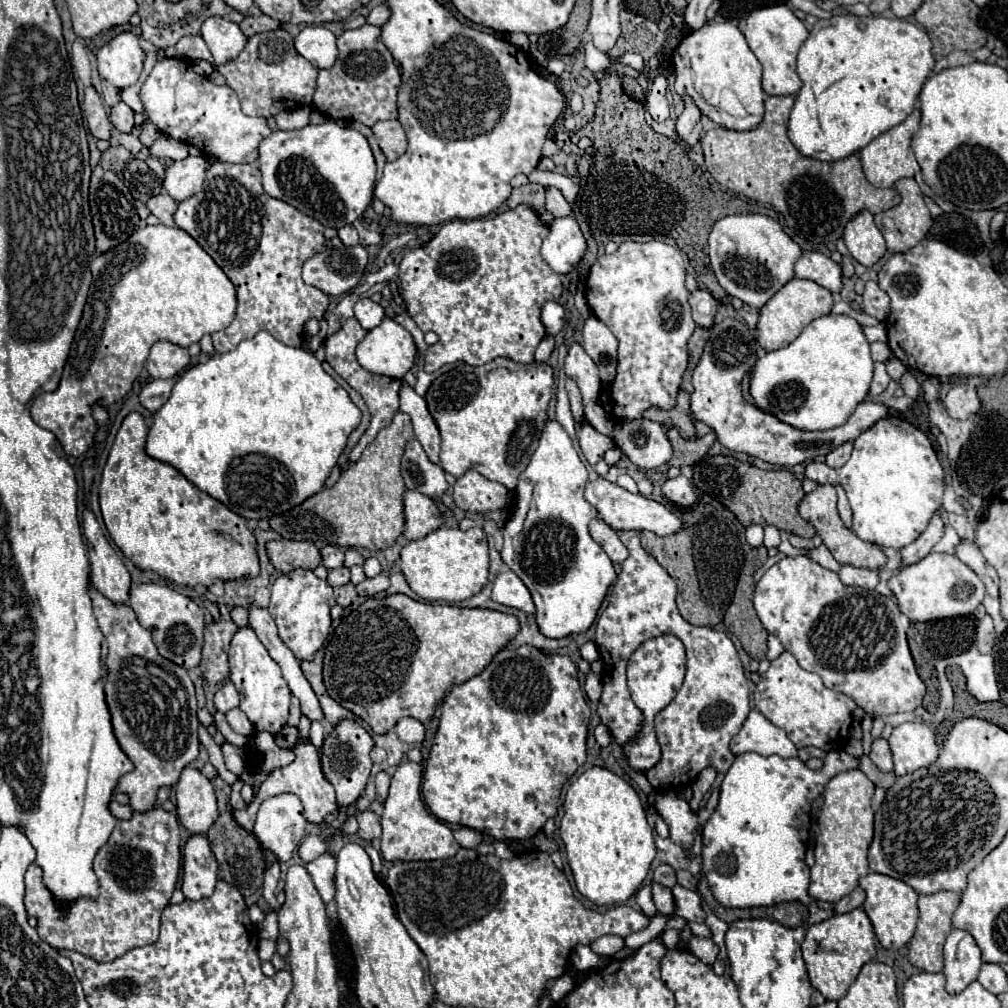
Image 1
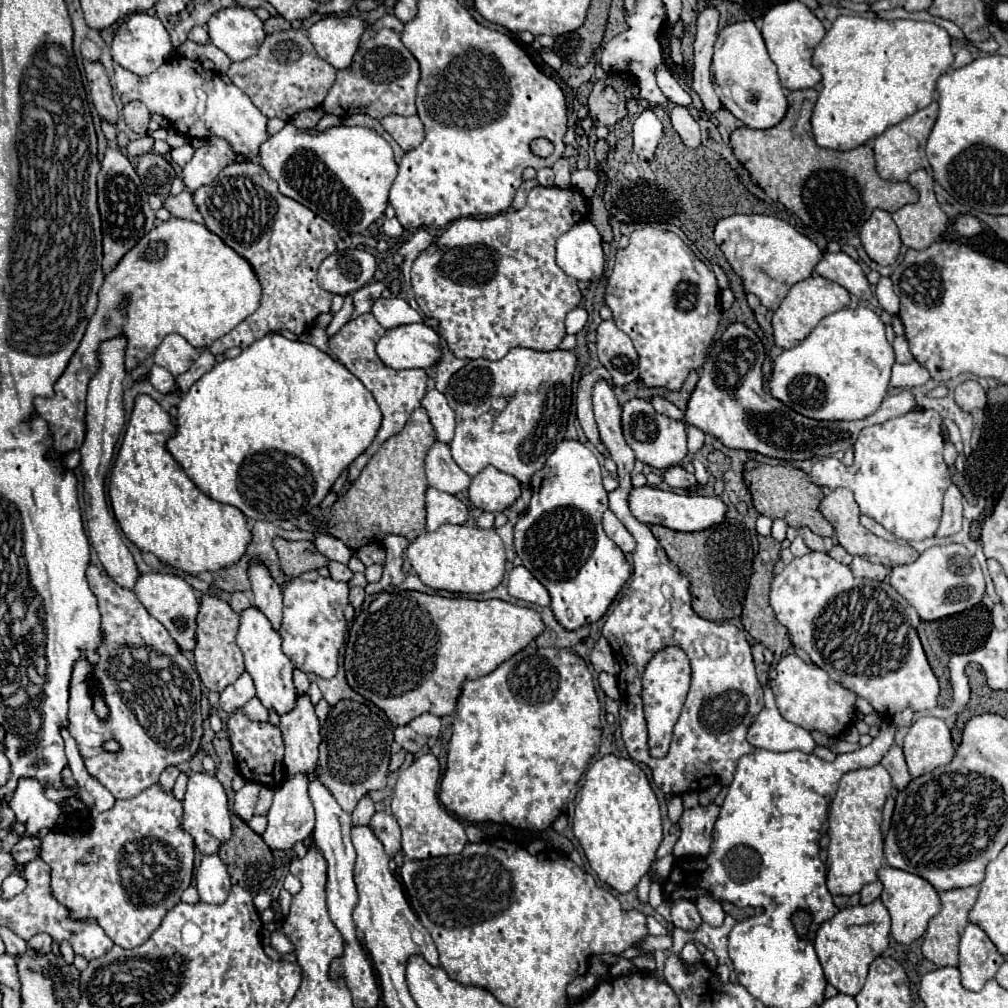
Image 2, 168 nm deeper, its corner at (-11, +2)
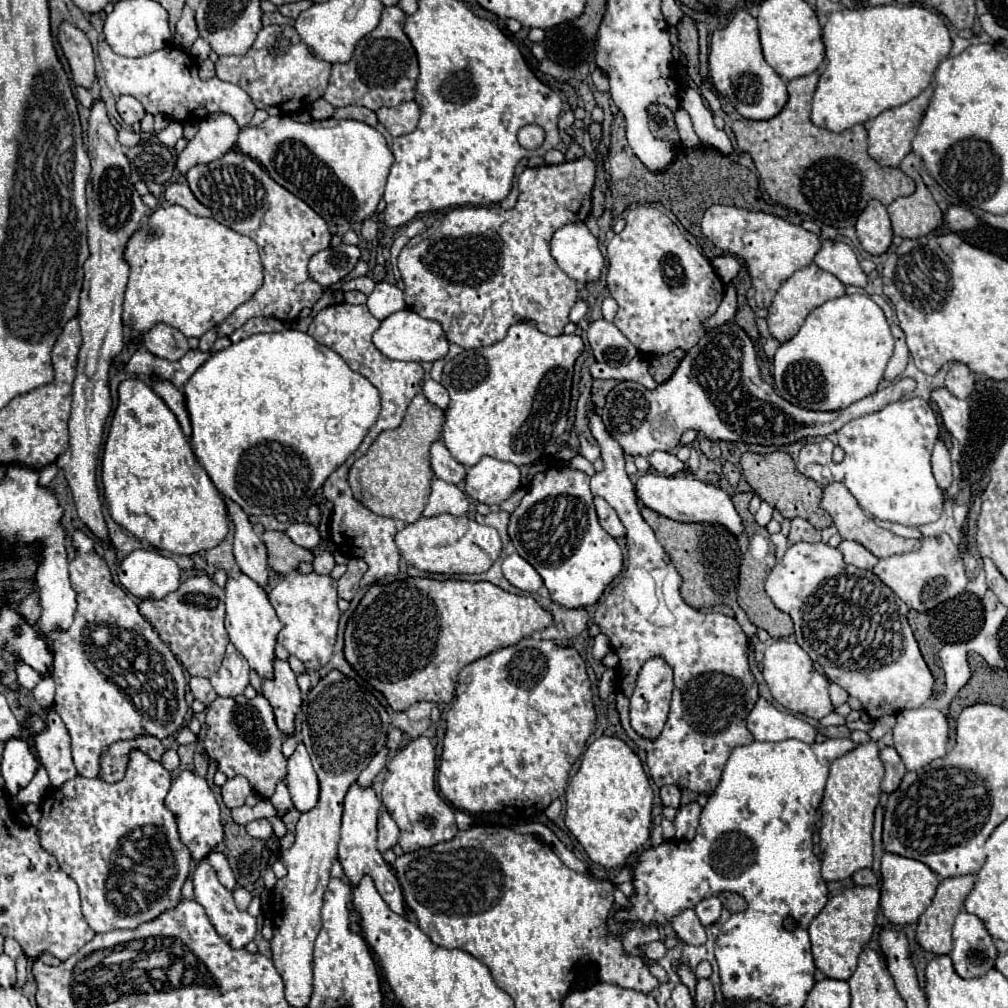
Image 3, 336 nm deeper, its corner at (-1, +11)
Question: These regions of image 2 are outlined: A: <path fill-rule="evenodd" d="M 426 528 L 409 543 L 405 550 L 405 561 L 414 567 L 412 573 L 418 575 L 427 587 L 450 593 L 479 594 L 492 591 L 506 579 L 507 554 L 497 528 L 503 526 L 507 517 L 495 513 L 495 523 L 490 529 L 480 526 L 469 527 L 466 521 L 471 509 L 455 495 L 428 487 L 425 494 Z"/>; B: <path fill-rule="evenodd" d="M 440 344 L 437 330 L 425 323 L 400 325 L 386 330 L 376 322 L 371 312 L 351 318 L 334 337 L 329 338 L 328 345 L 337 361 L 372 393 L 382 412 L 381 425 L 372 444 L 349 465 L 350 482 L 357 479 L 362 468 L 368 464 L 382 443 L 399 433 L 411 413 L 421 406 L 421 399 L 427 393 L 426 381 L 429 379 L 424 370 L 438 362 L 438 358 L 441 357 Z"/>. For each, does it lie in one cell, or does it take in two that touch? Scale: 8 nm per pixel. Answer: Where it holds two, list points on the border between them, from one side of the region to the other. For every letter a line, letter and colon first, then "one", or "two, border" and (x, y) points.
A: two, border (464, 524), (444, 523), (434, 530), (425, 532)
B: two, border (387, 330), (374, 345), (377, 356), (385, 364), (393, 368), (418, 367), (424, 369)

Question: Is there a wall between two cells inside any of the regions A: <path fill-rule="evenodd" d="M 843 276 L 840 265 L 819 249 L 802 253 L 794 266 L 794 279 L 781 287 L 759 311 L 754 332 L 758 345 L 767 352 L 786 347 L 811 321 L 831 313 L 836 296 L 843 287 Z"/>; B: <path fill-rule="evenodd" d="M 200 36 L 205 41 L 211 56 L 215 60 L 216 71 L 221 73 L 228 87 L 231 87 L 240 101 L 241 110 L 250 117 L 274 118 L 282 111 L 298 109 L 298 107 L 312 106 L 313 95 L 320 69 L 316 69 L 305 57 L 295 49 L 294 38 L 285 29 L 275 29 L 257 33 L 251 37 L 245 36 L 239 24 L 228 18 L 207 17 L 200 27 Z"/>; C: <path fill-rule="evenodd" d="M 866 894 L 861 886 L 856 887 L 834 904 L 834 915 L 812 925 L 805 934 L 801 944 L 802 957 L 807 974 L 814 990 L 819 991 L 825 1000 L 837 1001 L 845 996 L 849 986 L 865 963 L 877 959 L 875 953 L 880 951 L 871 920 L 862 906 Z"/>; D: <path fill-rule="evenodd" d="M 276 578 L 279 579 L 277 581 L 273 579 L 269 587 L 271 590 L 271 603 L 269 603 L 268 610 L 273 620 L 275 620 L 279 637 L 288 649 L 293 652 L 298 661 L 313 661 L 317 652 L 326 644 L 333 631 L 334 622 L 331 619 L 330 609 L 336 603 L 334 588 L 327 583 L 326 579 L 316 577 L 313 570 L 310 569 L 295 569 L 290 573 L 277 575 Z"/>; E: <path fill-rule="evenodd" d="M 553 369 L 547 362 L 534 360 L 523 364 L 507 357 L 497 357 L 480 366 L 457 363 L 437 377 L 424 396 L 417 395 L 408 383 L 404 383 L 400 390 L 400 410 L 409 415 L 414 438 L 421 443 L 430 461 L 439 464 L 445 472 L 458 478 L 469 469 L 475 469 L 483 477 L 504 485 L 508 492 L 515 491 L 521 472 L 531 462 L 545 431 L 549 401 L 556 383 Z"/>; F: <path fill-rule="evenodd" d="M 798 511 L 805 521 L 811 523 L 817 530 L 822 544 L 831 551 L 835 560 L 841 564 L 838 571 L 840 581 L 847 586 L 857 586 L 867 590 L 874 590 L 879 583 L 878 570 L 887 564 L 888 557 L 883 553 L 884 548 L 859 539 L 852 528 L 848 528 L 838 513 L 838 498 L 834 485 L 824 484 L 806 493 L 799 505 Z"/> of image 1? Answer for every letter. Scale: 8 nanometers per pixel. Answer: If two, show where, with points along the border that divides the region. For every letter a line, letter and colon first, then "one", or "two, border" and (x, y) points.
A: two, border (794, 277), (814, 280), (827, 288), (835, 296)
B: two, border (248, 38), (244, 47), (234, 58), (216, 66)
C: two, border (861, 908), (853, 908), (846, 912), (834, 914)
D: one
E: two, border (424, 396), (425, 404), (440, 434), (438, 463)
F: two, border (841, 566), (843, 564), (851, 564), (877, 570)

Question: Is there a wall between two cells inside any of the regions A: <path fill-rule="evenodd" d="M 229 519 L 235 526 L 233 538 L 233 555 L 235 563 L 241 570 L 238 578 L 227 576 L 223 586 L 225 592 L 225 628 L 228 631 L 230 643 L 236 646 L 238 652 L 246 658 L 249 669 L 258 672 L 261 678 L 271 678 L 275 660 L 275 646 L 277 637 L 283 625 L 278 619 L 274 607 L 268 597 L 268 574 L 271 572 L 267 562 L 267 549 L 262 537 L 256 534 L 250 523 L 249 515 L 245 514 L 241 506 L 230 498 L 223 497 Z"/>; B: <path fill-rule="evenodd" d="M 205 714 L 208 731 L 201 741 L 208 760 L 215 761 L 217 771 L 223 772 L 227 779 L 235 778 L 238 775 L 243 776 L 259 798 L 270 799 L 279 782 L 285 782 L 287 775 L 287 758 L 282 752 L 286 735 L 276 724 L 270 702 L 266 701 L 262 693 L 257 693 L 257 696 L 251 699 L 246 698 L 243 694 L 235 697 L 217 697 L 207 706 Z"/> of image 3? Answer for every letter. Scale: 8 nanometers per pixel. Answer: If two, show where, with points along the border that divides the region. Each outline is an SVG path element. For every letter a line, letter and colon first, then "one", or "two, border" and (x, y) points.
A: two, border (242, 573), (245, 573), (259, 585), (267, 588)
B: one

